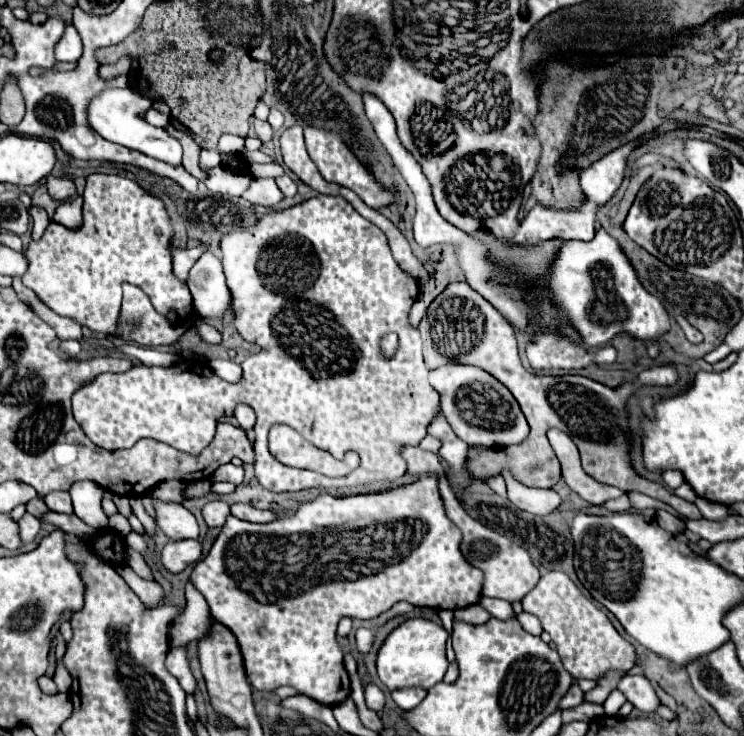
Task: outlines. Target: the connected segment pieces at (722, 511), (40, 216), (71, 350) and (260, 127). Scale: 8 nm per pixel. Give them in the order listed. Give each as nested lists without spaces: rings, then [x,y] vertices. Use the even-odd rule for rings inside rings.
[[[697,498],[695,506],[701,510],[701,514],[707,518],[707,520],[723,520],[727,518],[727,508],[723,504],[713,504],[709,500],[703,500],[703,498]]]
[[[31,206],[29,208],[29,214],[31,214],[31,218],[33,218],[33,238],[41,238],[43,236],[43,230],[49,226],[49,216],[47,216],[47,212],[43,210],[43,208],[39,208],[39,206]]]
[[[65,340],[65,342],[61,342],[59,352],[61,352],[63,356],[75,358],[75,356],[79,356],[79,354],[81,354],[81,344],[79,344],[77,340]]]
[[[255,120],[255,132],[257,132],[257,136],[259,136],[261,142],[269,142],[273,138],[273,128],[269,126],[269,122]]]

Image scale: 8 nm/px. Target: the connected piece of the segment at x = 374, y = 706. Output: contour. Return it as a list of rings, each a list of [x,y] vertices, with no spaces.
[[[367,684],[367,688],[365,688],[365,702],[367,702],[367,706],[371,710],[379,712],[385,706],[385,696],[383,696],[383,692],[375,684]]]

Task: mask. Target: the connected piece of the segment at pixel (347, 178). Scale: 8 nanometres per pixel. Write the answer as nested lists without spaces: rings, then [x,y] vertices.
[[[305,128],[304,137],[311,160],[315,162],[315,166],[319,168],[321,176],[327,182],[335,182],[339,186],[351,188],[369,206],[388,206],[393,202],[394,190],[385,189],[385,186],[381,186],[376,181],[371,170],[363,166],[351,150],[347,148],[341,132],[323,130],[323,128]]]

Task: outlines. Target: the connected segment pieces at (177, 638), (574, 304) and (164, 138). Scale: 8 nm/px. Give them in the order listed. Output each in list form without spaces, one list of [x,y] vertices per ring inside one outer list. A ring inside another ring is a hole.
[[[191,580],[185,586],[185,598],[187,598],[185,612],[179,614],[169,626],[169,646],[171,648],[185,646],[197,638],[205,636],[211,626],[209,606],[207,606],[203,594],[199,594],[193,588]]]
[[[603,228],[597,230],[591,242],[571,240],[561,246],[549,278],[549,290],[553,294],[553,306],[581,332],[582,343],[588,347],[601,346],[617,334],[627,332],[645,344],[651,358],[657,358],[659,344],[655,342],[671,328],[669,314],[659,298],[643,288],[635,276],[635,268],[631,268],[631,260],[623,256],[619,242]]]
[[[129,86],[127,88],[107,88],[89,102],[87,120],[89,120],[91,130],[95,130],[105,140],[127,146],[131,150],[139,150],[147,156],[153,156],[169,164],[181,164],[179,140],[175,140],[165,128],[155,128],[147,124],[145,112],[151,106],[153,106],[153,96],[149,94],[149,90],[133,90]]]

